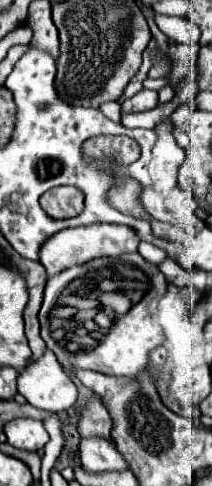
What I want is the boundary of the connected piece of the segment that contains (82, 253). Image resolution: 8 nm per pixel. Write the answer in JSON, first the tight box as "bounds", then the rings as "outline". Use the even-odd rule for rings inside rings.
{"bounds":[40,225,138,275],"outline":[[[86,225],[86,227],[74,227],[64,229],[56,235],[52,235],[44,245],[40,247],[40,263],[46,267],[48,275],[54,275],[66,267],[86,263],[96,257],[118,257],[122,253],[130,253],[138,249],[138,233],[128,225]]]}

